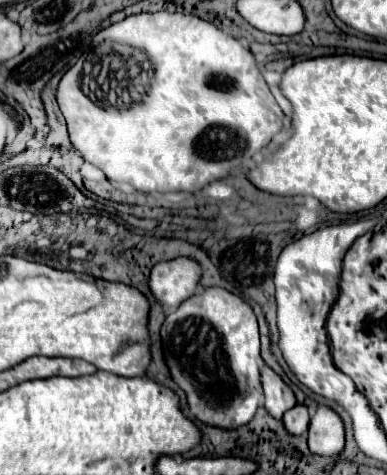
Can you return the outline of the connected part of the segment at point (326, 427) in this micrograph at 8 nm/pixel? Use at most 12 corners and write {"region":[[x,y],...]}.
{"region":[[325,406],[309,424],[311,454],[339,456],[345,444],[341,418]]}

